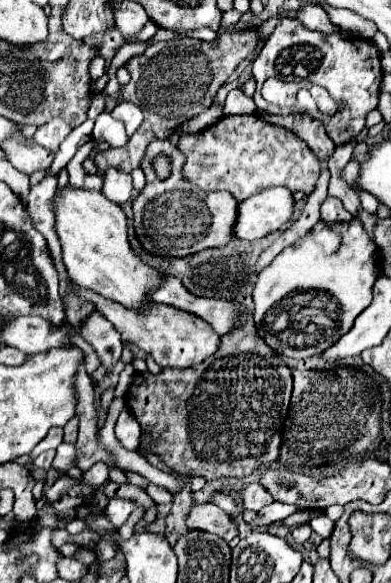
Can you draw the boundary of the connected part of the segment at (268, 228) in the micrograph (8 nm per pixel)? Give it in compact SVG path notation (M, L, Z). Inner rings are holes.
M273 187L251 195L237 205L233 235L245 241L257 241L277 231L293 213L293 195L283 187Z

